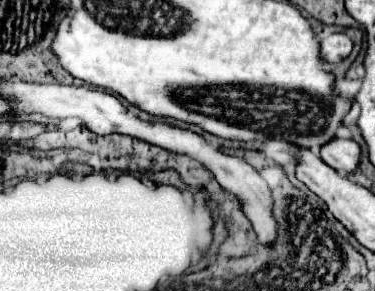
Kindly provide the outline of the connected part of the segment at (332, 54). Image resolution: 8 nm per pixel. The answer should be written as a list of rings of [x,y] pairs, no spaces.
[[[331,34],[319,42],[321,46],[321,60],[325,64],[339,64],[343,58],[349,56],[353,42],[347,34]]]

